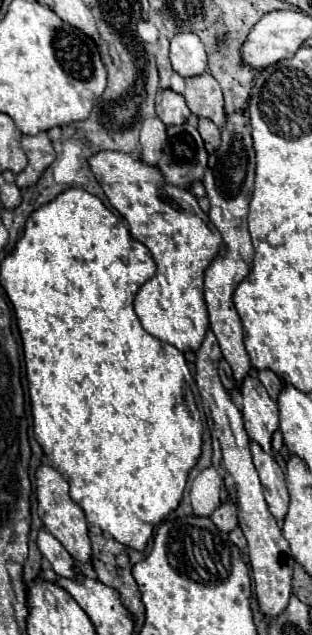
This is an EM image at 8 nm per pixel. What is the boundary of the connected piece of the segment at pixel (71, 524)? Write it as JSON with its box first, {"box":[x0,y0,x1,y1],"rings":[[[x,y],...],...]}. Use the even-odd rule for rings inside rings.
{"box":[36,465,92,563],"rings":[[[40,465],[36,469],[36,495],[38,495],[38,515],[46,529],[66,547],[66,551],[74,557],[78,563],[88,563],[92,557],[92,547],[88,539],[88,523],[84,517],[84,511],[70,499],[68,493],[68,481],[48,465]]]}

